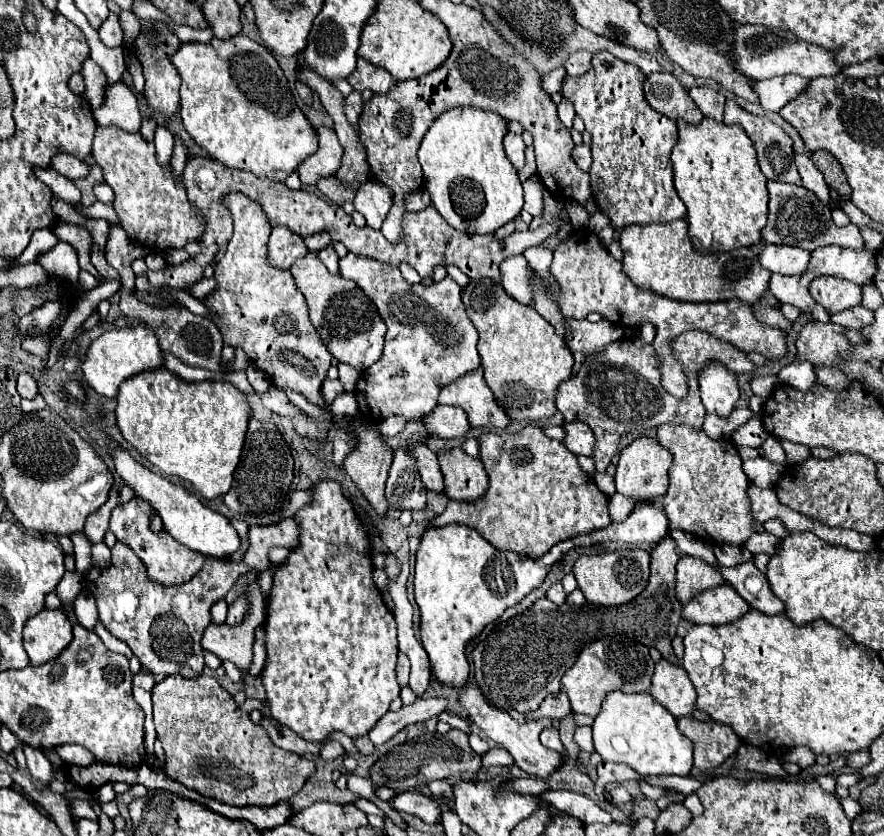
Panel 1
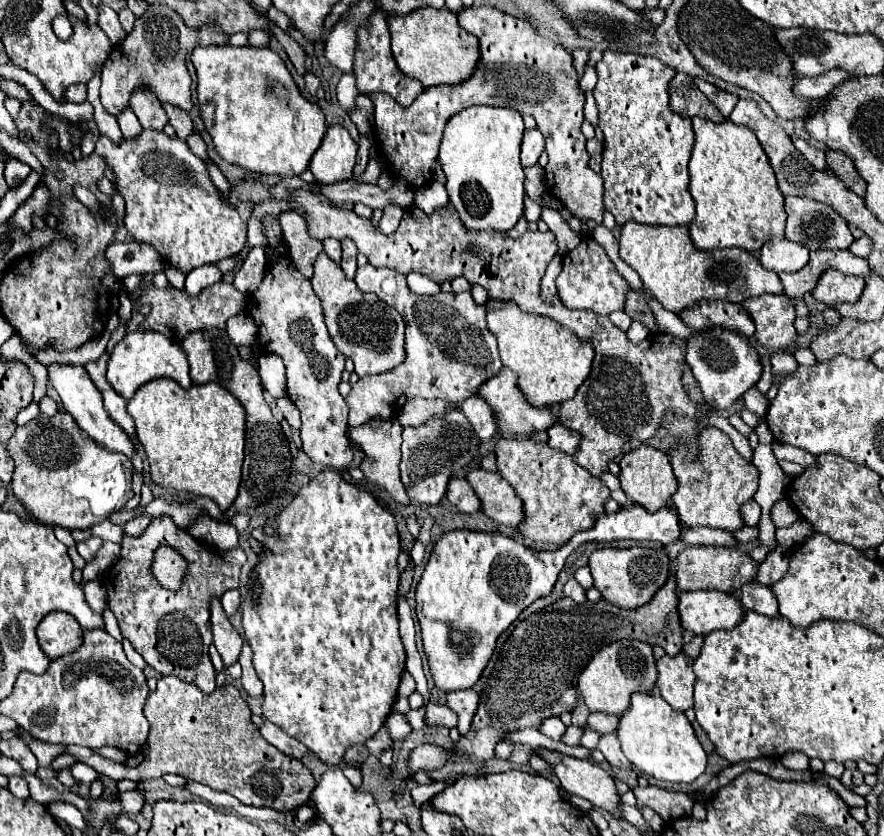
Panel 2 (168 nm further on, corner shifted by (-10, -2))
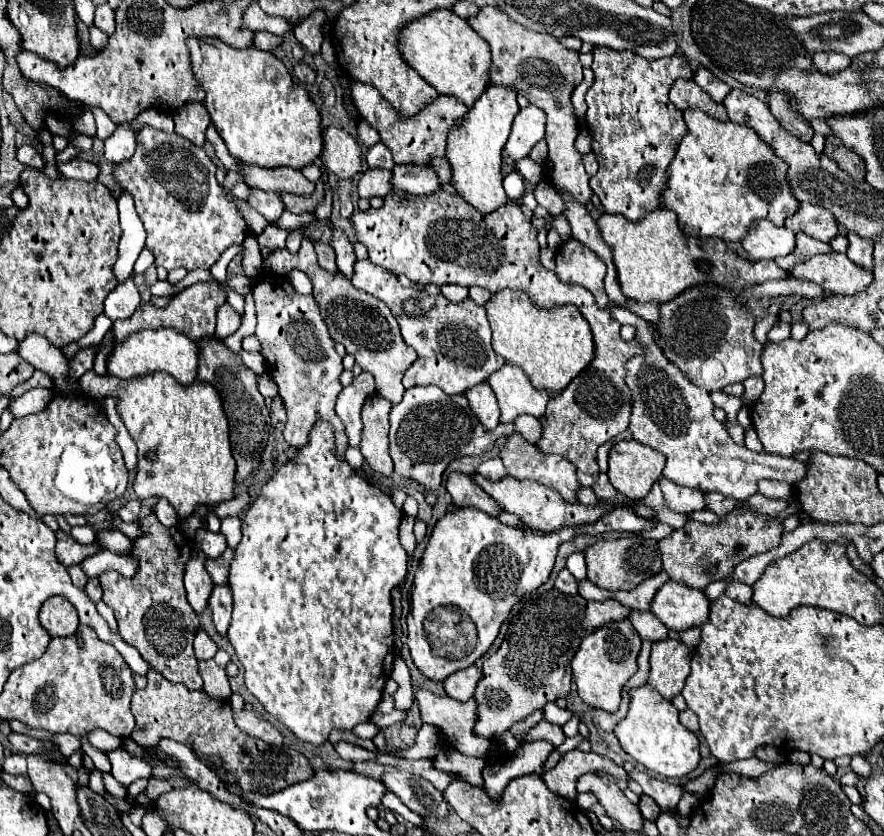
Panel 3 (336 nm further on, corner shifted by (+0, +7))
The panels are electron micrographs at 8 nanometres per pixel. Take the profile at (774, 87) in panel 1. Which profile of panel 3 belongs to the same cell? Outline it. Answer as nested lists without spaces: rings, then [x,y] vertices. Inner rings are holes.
[[[815,52],[813,54],[813,64],[821,70],[821,72],[839,72],[839,70],[845,70],[849,66],[851,58],[845,56],[845,54],[839,54],[839,52]]]

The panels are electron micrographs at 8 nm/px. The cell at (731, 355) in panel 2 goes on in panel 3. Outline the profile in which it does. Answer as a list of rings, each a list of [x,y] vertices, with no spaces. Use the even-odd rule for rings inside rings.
[[[699,284],[691,286],[673,300],[659,306],[659,322],[657,326],[657,346],[663,350],[665,358],[673,362],[689,382],[707,392],[723,390],[727,384],[743,382],[751,376],[761,376],[761,352],[763,344],[755,340],[753,326],[755,318],[749,312],[747,304],[739,300],[739,294],[733,290],[725,290],[717,284]]]

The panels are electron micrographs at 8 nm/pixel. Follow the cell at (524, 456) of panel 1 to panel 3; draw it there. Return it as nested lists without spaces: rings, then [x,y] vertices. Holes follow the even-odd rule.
[[[511,434],[507,436],[507,442],[501,450],[501,460],[505,464],[505,468],[509,470],[509,474],[517,480],[533,480],[539,484],[545,484],[553,490],[557,490],[567,502],[577,502],[575,500],[575,490],[579,488],[577,482],[577,472],[573,470],[571,462],[565,462],[565,458],[561,456],[553,456],[553,454],[541,454],[533,444],[525,442],[519,434]]]

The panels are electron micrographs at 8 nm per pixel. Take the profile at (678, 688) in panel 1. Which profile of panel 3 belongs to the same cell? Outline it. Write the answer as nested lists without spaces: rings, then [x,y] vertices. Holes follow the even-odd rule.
[[[673,638],[653,642],[651,672],[647,684],[663,698],[671,700],[681,694],[691,672],[691,650]]]

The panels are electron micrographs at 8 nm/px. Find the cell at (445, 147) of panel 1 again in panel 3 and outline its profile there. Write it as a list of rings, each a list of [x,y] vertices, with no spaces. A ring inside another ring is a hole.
[[[489,86],[467,112],[463,122],[449,134],[447,160],[453,168],[451,184],[457,188],[459,196],[481,210],[481,214],[489,214],[509,202],[501,178],[501,150],[509,138],[517,110],[517,90],[507,86]]]

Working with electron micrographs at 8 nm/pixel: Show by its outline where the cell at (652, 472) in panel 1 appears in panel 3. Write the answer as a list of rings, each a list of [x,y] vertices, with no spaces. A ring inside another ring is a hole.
[[[623,440],[609,452],[607,476],[617,492],[629,502],[639,502],[647,496],[651,486],[661,478],[665,456],[647,448],[645,444]]]

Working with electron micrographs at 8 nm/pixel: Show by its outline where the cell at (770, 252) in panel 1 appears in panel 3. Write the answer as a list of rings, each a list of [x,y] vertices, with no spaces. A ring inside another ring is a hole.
[[[755,220],[741,244],[751,260],[773,260],[795,248],[795,232],[785,226],[777,228],[769,220]]]

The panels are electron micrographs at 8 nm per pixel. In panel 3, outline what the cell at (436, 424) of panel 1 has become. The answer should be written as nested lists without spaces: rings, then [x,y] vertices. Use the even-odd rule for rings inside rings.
[[[487,382],[473,386],[473,390],[465,392],[473,412],[477,414],[477,418],[483,422],[483,426],[487,430],[493,430],[499,424],[499,406],[497,406],[497,398],[491,390],[491,386]]]

